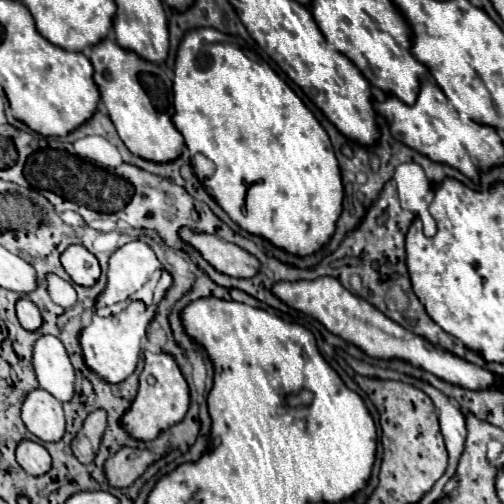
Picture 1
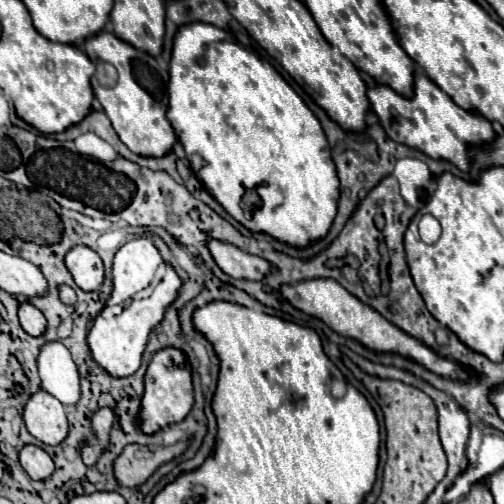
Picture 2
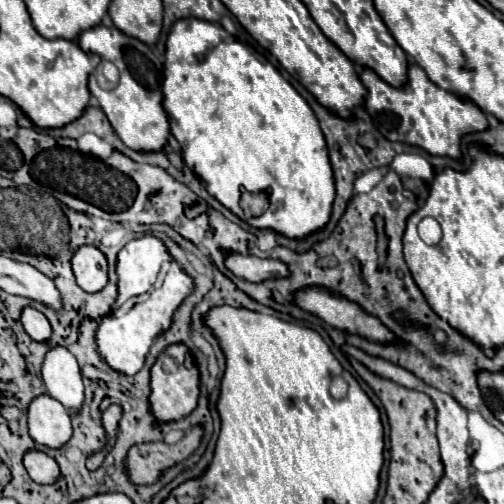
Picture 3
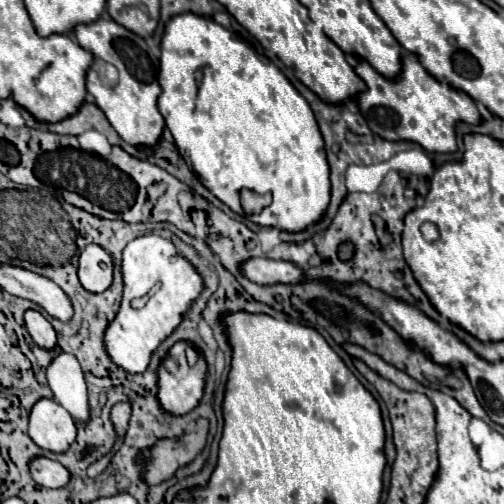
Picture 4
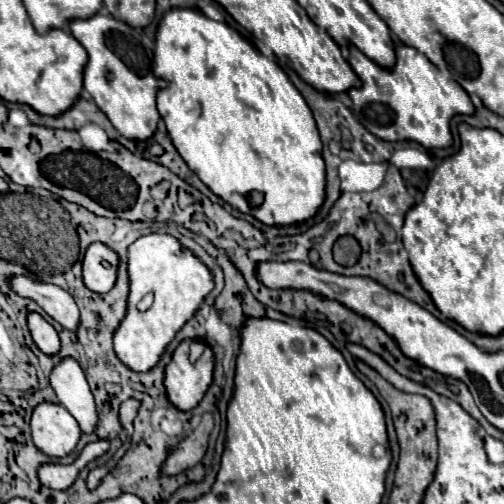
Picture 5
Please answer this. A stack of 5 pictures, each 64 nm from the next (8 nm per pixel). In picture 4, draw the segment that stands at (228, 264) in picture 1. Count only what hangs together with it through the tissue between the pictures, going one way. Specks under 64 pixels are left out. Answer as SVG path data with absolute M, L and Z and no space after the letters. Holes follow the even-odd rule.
M248 258L244 264L240 264L242 274L256 282L256 284L294 284L304 280L304 272L284 260L270 260L270 258Z

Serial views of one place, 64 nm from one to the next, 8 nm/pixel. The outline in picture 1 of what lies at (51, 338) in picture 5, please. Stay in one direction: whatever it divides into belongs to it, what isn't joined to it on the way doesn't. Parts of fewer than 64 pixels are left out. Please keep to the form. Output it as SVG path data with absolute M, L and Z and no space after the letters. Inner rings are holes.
M20 298L16 302L16 316L20 320L20 324L26 328L26 330L38 330L40 324L42 324L42 316L40 316L40 310L36 308L36 304L32 304L28 298Z

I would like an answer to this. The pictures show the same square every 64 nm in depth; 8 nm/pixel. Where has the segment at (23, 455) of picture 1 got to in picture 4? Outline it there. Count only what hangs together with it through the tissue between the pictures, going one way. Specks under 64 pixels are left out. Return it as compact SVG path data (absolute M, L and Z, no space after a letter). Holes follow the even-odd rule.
M36 456L30 460L30 474L40 486L46 488L62 488L70 480L68 470L60 462L54 462L44 456Z

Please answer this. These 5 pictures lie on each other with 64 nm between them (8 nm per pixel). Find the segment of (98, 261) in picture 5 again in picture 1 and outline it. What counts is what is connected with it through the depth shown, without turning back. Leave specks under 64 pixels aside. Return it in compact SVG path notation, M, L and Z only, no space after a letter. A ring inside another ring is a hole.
M72 244L60 254L60 262L74 284L92 286L100 276L100 266L94 254L90 254L84 246Z

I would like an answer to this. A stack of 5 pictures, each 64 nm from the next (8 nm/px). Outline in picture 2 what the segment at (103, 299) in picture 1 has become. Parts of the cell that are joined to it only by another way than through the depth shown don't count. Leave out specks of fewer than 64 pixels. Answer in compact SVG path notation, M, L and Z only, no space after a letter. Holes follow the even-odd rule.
M136 238L124 244L112 262L112 296L106 304L122 304L146 288L162 262L160 252L150 238ZM172 288L172 294L152 294L150 300L138 300L138 302L130 304L116 318L104 320L104 318L96 316L94 324L88 332L88 338L86 338L94 362L100 368L104 368L110 376L116 376L116 378L124 378L124 376L134 374L140 366L140 358L142 358L144 348L148 344L150 330L164 318L164 310L170 306L170 302L174 298L176 298L176 294Z

